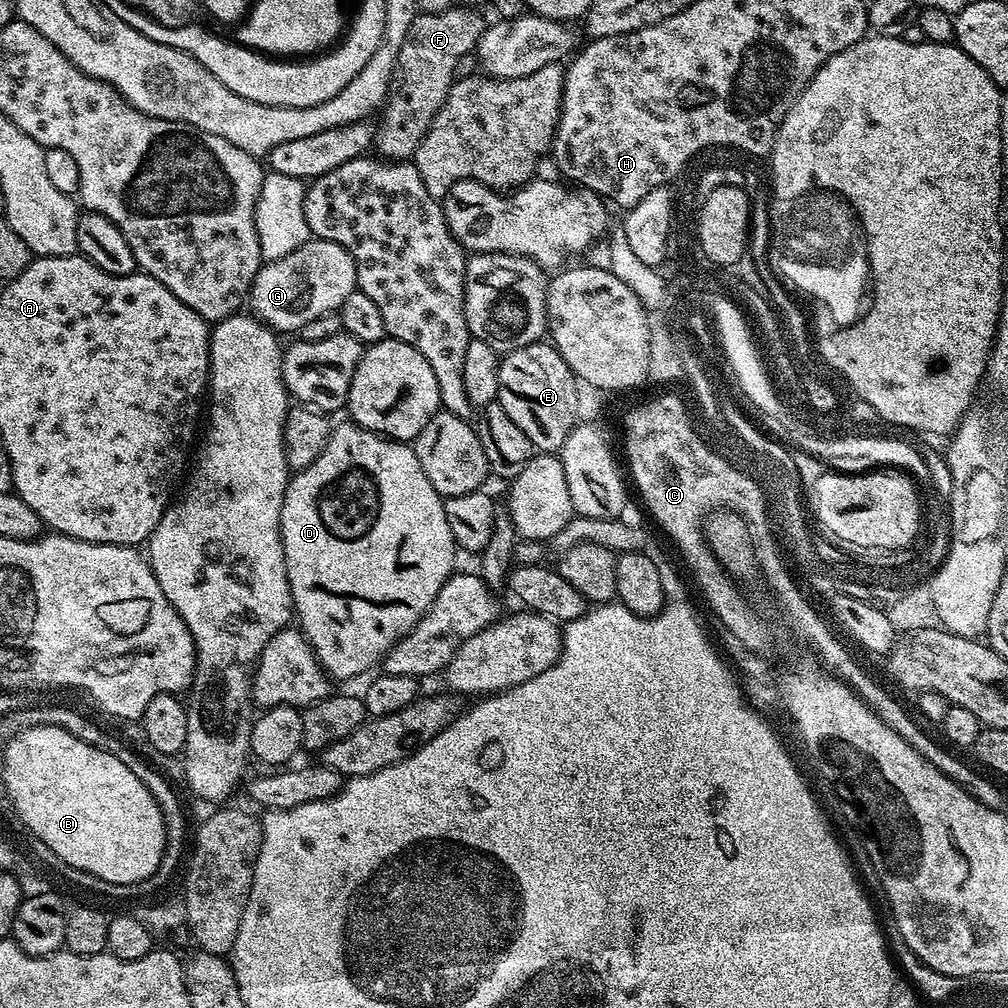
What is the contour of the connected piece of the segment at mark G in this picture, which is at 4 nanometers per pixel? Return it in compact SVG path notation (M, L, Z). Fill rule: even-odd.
M309 238L302 246L298 246L298 250L286 254L286 258L269 260L261 267L260 273L252 283L250 312L277 333L296 334L302 326L306 326L306 322L311 322L313 318L337 311L342 306L342 302L346 302L346 298L350 298L350 294L355 291L357 291L357 286L354 258L350 258L350 254L345 248L338 246L338 242Z

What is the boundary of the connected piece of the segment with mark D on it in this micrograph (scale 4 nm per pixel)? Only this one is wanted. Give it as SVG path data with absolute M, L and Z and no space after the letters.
M351 422L336 424L322 454L314 458L310 466L301 472L295 473L288 481L288 489L282 502L280 511L280 541L284 547L284 565L288 571L288 581L292 591L292 606L295 619L298 621L299 631L303 632L304 639L316 655L320 667L328 673L333 681L352 680L363 672L371 673L372 660L383 661L385 654L404 637L426 614L426 610L434 602L438 590L453 575L458 549L456 539L452 537L450 522L446 522L444 500L440 493L434 490L430 478L422 470L416 457L415 447L407 443L382 436L378 432L368 432L365 428L358 428Z

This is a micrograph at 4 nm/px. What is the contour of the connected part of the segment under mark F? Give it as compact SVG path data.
M453 6L442 14L431 16L420 12L410 22L410 30L406 30L406 39L402 41L402 50L398 50L398 62L394 62L394 74L388 87L388 96L379 109L380 125L374 128L374 148L383 159L389 162L408 162L413 159L422 142L426 138L426 130L430 130L430 122L442 110L442 102L446 102L448 92L457 79L456 67L463 56L471 57L475 53L476 45L480 43L480 36L486 27L486 20L475 8Z

